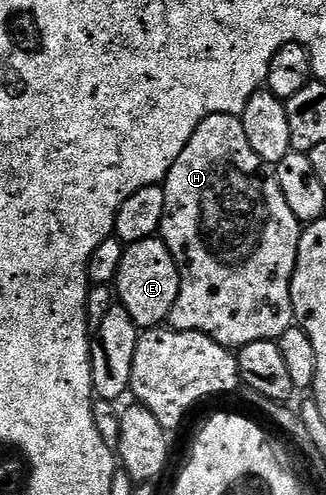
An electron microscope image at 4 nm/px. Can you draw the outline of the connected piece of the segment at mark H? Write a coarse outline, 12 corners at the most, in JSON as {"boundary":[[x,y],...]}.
{"boundary":[[241,116],[162,190],[169,328],[231,351],[295,324],[304,225]]}

